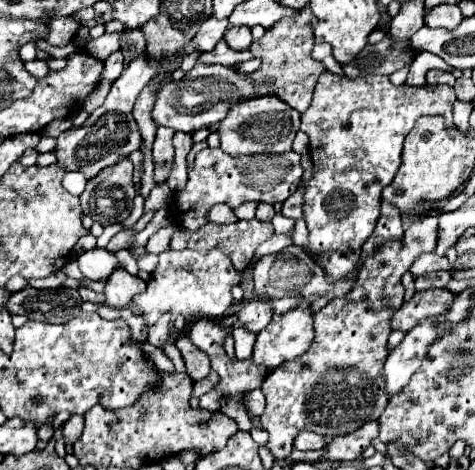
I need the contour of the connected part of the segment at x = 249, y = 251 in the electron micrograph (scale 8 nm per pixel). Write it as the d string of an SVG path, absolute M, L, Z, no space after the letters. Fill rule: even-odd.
M257 219L251 221L237 221L233 225L217 225L217 223L207 223L205 227L201 227L199 231L183 231L177 229L173 239L171 239L171 249L173 251L181 251L181 249L193 249L199 253L207 253L215 247L219 247L225 255L231 257L231 263L237 271L243 271L247 265L251 265L251 261L255 261L255 253L257 247L267 241L271 235L275 235L275 229L271 223L261 223Z

